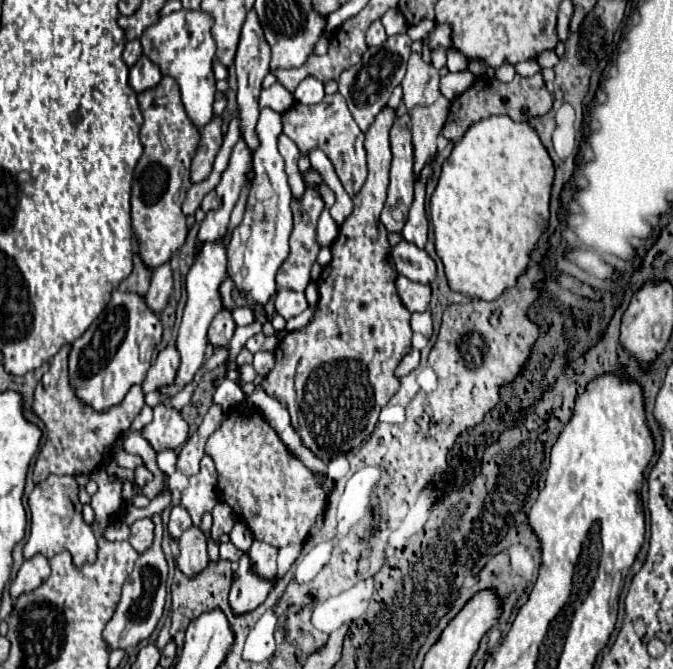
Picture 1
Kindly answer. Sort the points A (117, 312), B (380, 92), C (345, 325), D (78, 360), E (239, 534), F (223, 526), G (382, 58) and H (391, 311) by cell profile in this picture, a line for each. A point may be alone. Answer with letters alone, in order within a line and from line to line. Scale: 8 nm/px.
A D
B G
C H
E
F

